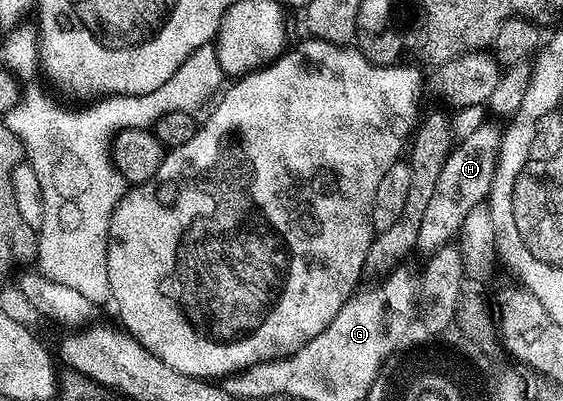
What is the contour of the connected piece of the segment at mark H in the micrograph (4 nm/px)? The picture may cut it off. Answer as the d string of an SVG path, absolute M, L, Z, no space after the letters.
M484 122L470 131L466 138L453 147L446 165L434 186L434 193L425 215L422 218L422 228L419 229L417 249L423 255L432 254L438 248L447 245L456 232L463 229L472 208L487 202L488 194L494 184L494 172L500 155L501 127L492 122Z

